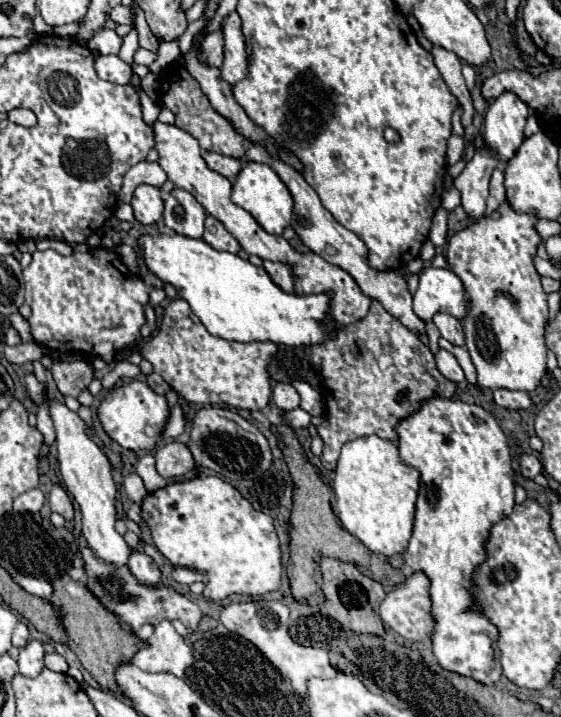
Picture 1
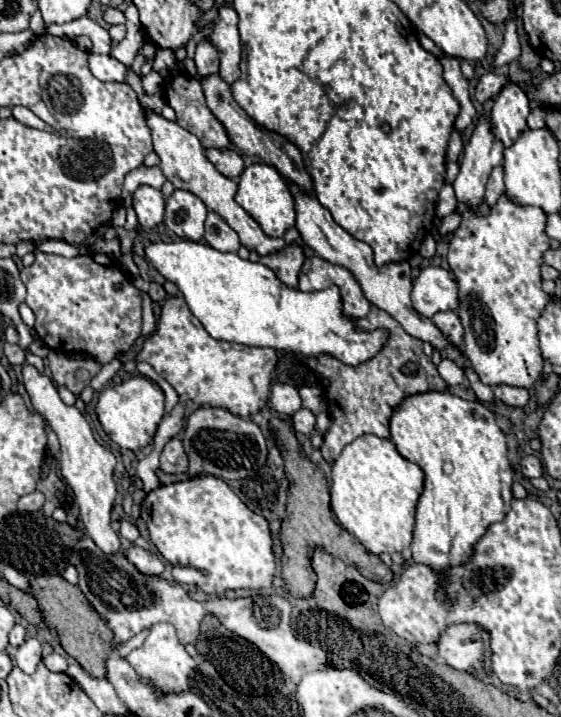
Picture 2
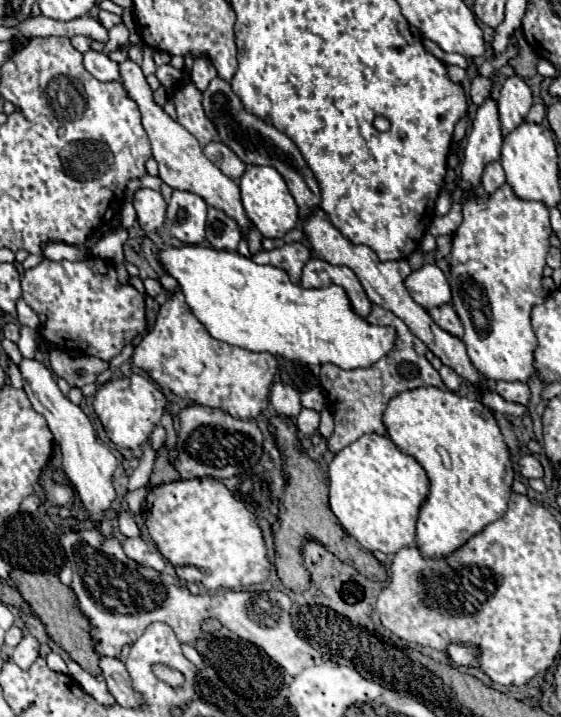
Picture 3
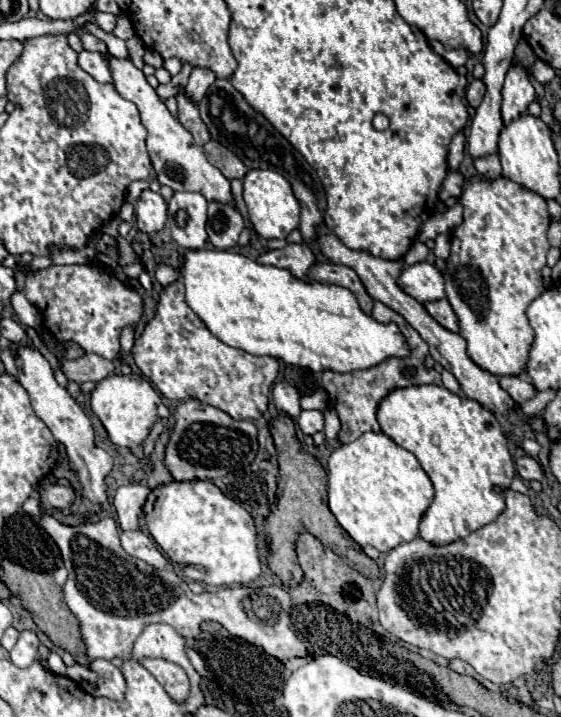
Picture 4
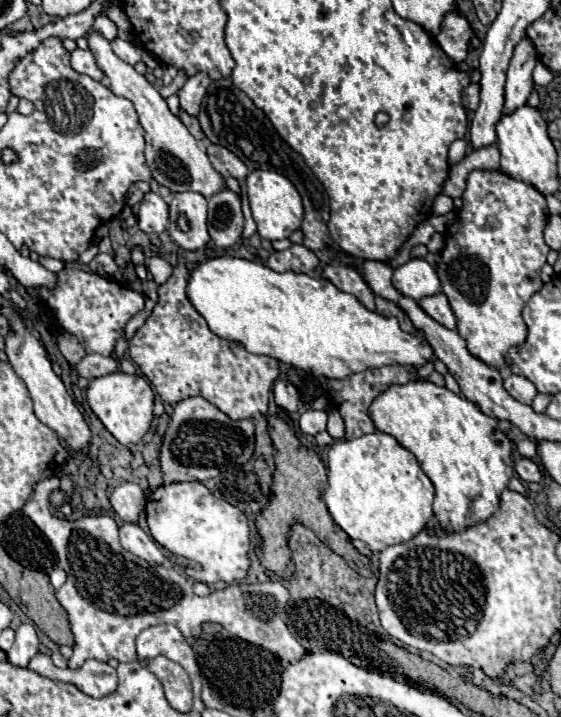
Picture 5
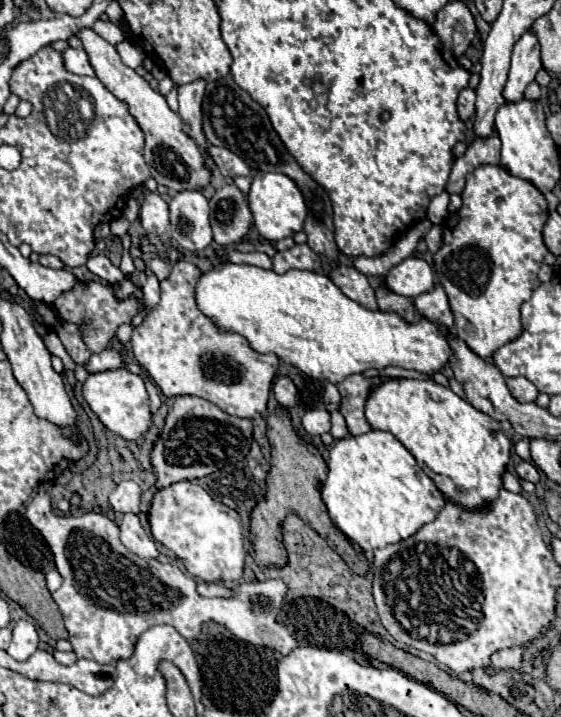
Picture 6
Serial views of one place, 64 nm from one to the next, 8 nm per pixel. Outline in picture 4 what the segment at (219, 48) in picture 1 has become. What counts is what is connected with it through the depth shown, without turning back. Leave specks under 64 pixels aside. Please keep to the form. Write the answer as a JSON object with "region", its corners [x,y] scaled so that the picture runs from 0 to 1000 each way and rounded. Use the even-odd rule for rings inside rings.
{"region":[[[346,95],[342,98],[342,103],[339,103],[339,112],[335,112],[335,117],[332,117],[332,123],[328,123],[328,128],[342,137],[342,139],[357,139],[364,131],[367,131],[367,126],[374,123],[374,117],[385,112],[385,106],[381,106],[381,100],[378,98],[371,98],[371,95]]]}

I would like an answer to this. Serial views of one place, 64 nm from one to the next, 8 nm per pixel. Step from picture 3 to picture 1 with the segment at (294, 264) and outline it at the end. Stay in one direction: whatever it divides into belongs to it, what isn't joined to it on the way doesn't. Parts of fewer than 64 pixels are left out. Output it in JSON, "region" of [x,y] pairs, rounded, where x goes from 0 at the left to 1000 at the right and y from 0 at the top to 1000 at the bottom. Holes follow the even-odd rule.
{"region":[[[474,363],[474,365],[471,365],[471,377],[478,379],[478,385],[481,385],[506,407],[513,407],[513,410],[524,407],[524,399],[520,399],[520,377],[517,377],[510,368]]]}

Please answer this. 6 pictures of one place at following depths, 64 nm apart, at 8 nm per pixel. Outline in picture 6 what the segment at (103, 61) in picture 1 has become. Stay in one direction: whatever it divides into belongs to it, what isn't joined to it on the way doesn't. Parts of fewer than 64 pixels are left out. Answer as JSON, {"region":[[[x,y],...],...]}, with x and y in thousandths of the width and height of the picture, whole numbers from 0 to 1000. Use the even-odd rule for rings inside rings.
{"region":[[[121,67],[114,70],[114,89],[125,100],[132,103],[150,103],[150,106],[168,106],[168,95],[160,92],[157,75],[150,70],[135,70],[135,67]]]}

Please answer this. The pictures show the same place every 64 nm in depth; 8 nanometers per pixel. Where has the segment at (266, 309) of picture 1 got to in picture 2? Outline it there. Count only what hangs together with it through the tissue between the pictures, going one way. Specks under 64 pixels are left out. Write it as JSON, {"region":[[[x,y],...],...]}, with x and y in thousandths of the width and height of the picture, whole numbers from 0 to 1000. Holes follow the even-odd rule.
{"region":[[[346,335],[267,338],[257,351],[264,365],[299,393],[317,399],[339,435],[385,474],[478,483],[488,488],[535,491],[542,497],[581,491],[624,510],[660,502],[688,480],[692,466],[684,460],[631,460],[631,446],[610,441],[602,402],[535,407],[499,396],[492,382],[471,368],[431,363],[414,351],[389,351],[378,343]]]}

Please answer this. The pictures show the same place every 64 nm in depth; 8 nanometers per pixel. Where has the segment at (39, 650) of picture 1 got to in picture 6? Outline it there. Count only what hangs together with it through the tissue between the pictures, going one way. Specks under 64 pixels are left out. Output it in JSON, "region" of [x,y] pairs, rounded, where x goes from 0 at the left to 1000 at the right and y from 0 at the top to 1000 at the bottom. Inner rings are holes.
{"region":[[[32,865],[25,879],[21,879],[21,884],[25,887],[21,887],[14,912],[32,923],[50,921],[68,907],[68,895],[71,895],[61,870],[50,868],[50,865]]]}

